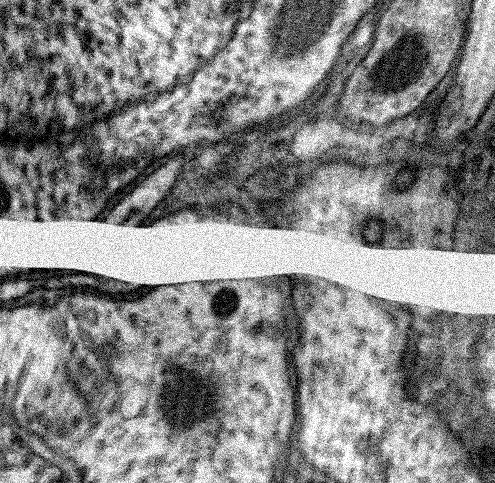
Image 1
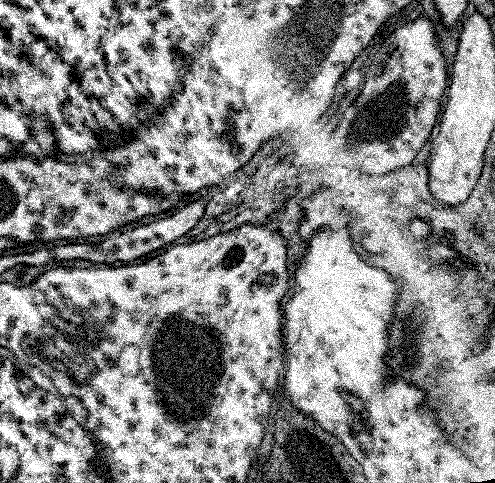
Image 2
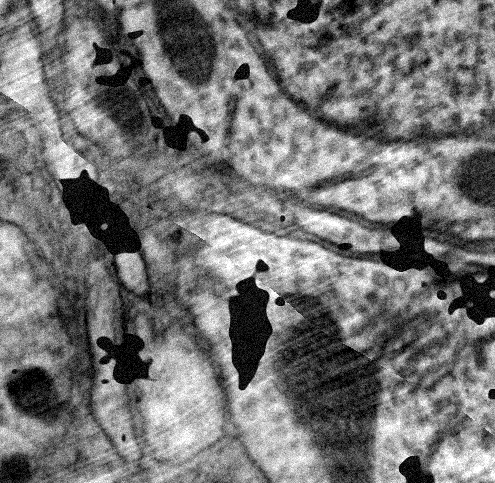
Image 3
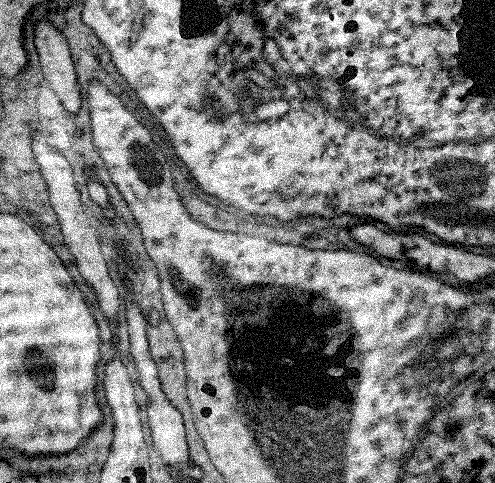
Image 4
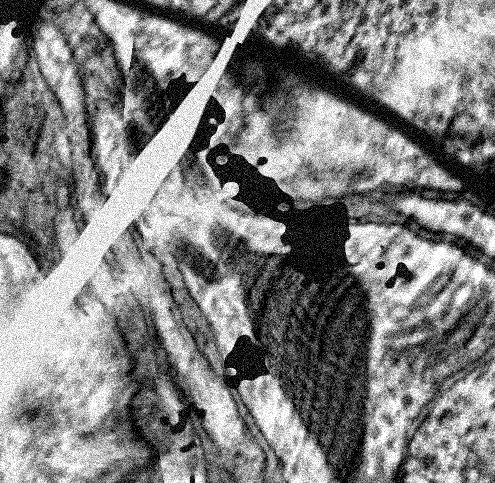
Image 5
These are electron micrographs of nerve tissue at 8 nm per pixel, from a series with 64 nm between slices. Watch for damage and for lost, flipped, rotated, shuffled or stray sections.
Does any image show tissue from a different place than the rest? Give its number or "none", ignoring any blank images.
none

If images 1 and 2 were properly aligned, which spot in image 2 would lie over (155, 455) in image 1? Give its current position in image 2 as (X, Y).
(154, 422)

